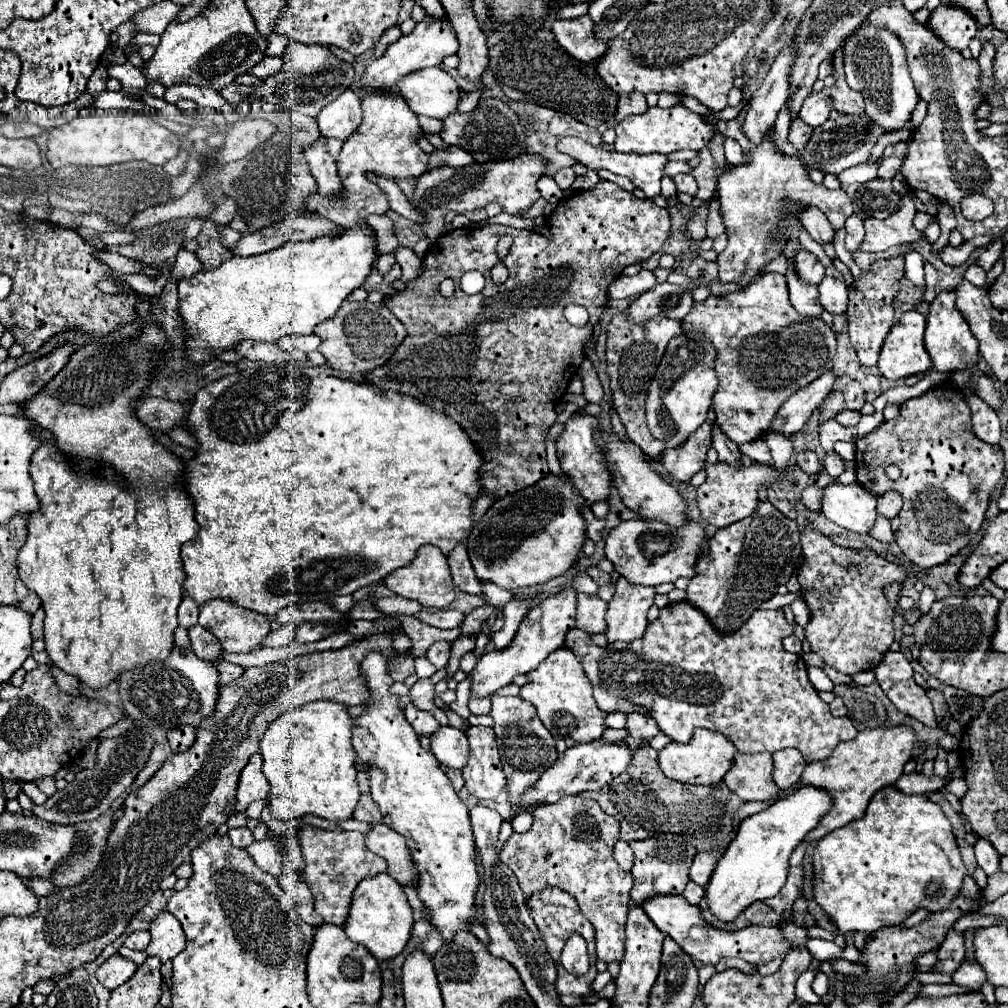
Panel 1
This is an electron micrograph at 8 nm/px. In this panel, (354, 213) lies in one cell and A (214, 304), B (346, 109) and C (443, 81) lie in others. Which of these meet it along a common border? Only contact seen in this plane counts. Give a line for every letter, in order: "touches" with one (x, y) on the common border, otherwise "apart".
A: touches (353, 225)
B: touches (360, 120)
C: touches (402, 99)

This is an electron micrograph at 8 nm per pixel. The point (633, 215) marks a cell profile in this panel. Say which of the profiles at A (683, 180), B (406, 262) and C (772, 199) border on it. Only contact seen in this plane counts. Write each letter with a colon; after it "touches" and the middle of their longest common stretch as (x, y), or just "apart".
A: apart
B: touches (421, 271)
C: apart

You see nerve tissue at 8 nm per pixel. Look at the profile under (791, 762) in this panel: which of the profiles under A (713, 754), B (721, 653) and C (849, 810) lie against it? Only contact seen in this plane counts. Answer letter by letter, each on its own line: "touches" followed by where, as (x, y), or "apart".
A: apart
B: touches (792, 747)
C: touches (797, 781)

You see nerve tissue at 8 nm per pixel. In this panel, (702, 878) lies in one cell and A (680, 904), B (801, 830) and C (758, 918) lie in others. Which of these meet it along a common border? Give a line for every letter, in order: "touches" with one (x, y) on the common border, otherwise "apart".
A: apart
B: touches (714, 868)
C: apart

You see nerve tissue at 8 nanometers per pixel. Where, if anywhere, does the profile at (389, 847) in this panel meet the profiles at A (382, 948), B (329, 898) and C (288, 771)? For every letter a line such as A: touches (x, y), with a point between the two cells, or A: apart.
A: touches (394, 879)
B: touches (375, 853)
C: apart

